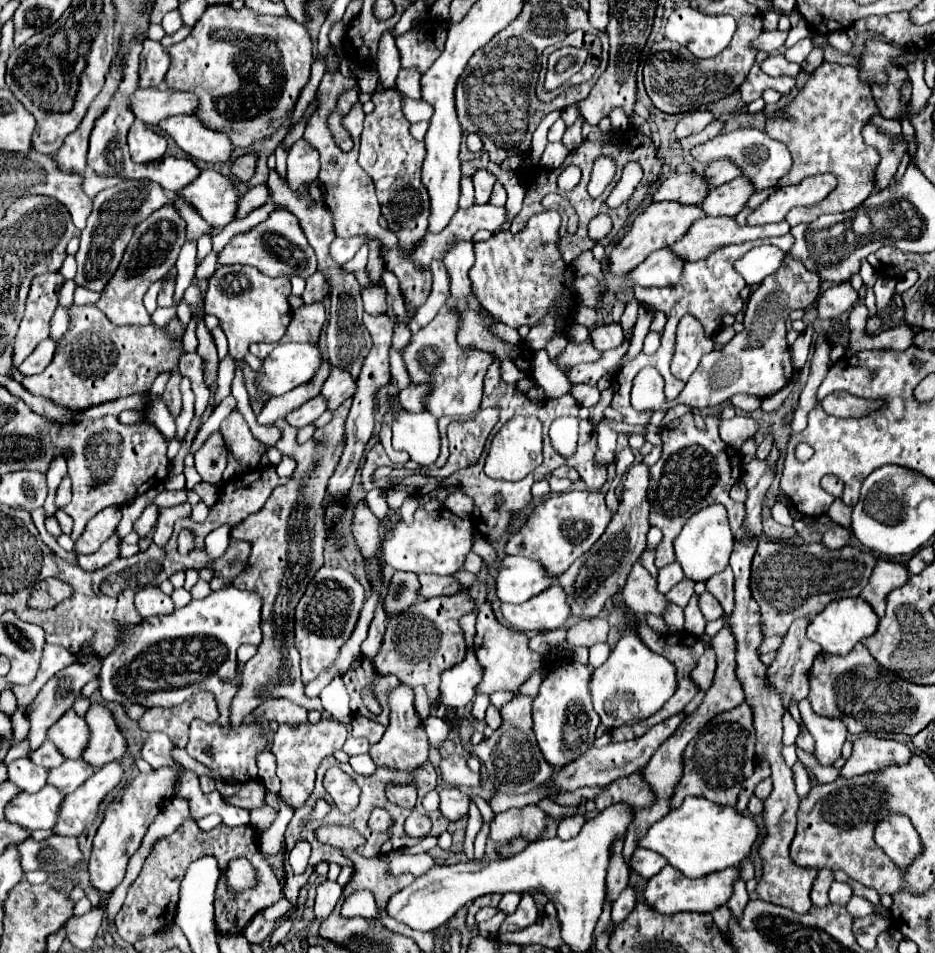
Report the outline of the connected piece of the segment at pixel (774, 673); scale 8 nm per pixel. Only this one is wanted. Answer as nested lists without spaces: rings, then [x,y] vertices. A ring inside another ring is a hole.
[[[796,619],[796,621],[792,623],[790,631],[786,633],[786,637],[784,637],[780,649],[778,649],[778,655],[774,657],[774,661],[772,661],[772,663],[768,665],[768,669],[766,669],[766,683],[780,695],[780,699],[782,699],[782,703],[784,703],[784,709],[788,709],[792,701],[800,703],[802,699],[808,697],[810,689],[808,674],[816,655],[822,651],[820,645],[816,645],[814,641],[810,641],[810,639],[806,637],[806,625],[808,625],[808,621],[804,621],[804,619]],[[782,677],[790,677],[790,681],[784,683]]]

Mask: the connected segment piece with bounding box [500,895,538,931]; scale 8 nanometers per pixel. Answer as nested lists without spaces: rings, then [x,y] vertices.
[[[522,895],[522,901],[520,901],[516,913],[504,919],[500,931],[520,931],[520,929],[536,923],[536,917],[538,917],[538,909],[534,905],[532,895]]]

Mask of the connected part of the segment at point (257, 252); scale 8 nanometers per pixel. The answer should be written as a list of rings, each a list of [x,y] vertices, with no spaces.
[[[286,209],[272,211],[270,217],[258,227],[254,227],[250,233],[236,235],[220,253],[218,263],[220,265],[234,265],[234,263],[252,265],[268,277],[300,275],[302,279],[308,279],[310,275],[316,273],[316,255],[312,253],[312,247],[308,245],[298,219]]]

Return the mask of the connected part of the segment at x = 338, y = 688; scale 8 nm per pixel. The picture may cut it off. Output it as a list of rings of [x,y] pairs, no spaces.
[[[336,677],[328,687],[322,689],[320,699],[322,699],[322,707],[324,707],[326,715],[336,717],[342,723],[352,721],[352,711],[348,707],[348,691],[346,691],[340,677]]]

